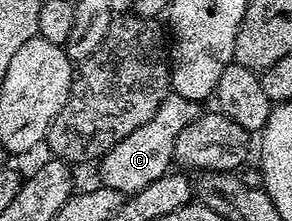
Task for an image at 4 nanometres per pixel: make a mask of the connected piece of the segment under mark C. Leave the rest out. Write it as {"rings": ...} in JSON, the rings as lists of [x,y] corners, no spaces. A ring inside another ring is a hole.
{"rings":[[[173,94],[166,96],[160,110],[156,110],[156,114],[152,114],[152,118],[144,122],[144,126],[136,126],[136,130],[132,130],[128,138],[116,142],[112,150],[108,150],[100,157],[97,167],[99,166],[98,172],[102,175],[101,183],[107,184],[112,190],[120,190],[123,194],[133,194],[159,180],[171,171],[175,163],[173,147],[176,138],[180,135],[180,130],[192,123],[199,115],[199,101]]]}

